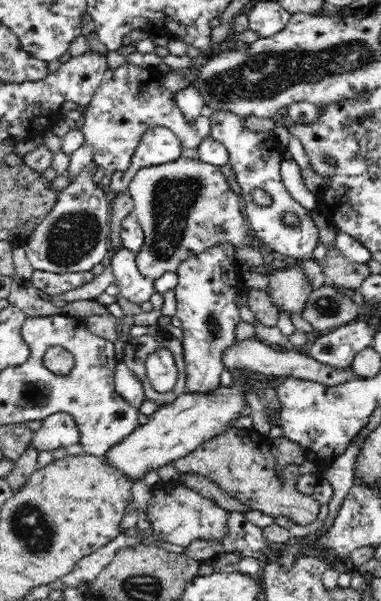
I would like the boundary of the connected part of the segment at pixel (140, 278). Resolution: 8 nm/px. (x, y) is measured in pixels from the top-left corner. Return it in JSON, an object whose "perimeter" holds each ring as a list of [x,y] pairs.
{"perimeter":[[[123,248],[111,253],[106,264],[113,269],[114,283],[119,287],[120,296],[133,304],[141,305],[149,301],[156,290],[154,280],[140,273],[135,259],[136,253]]]}

